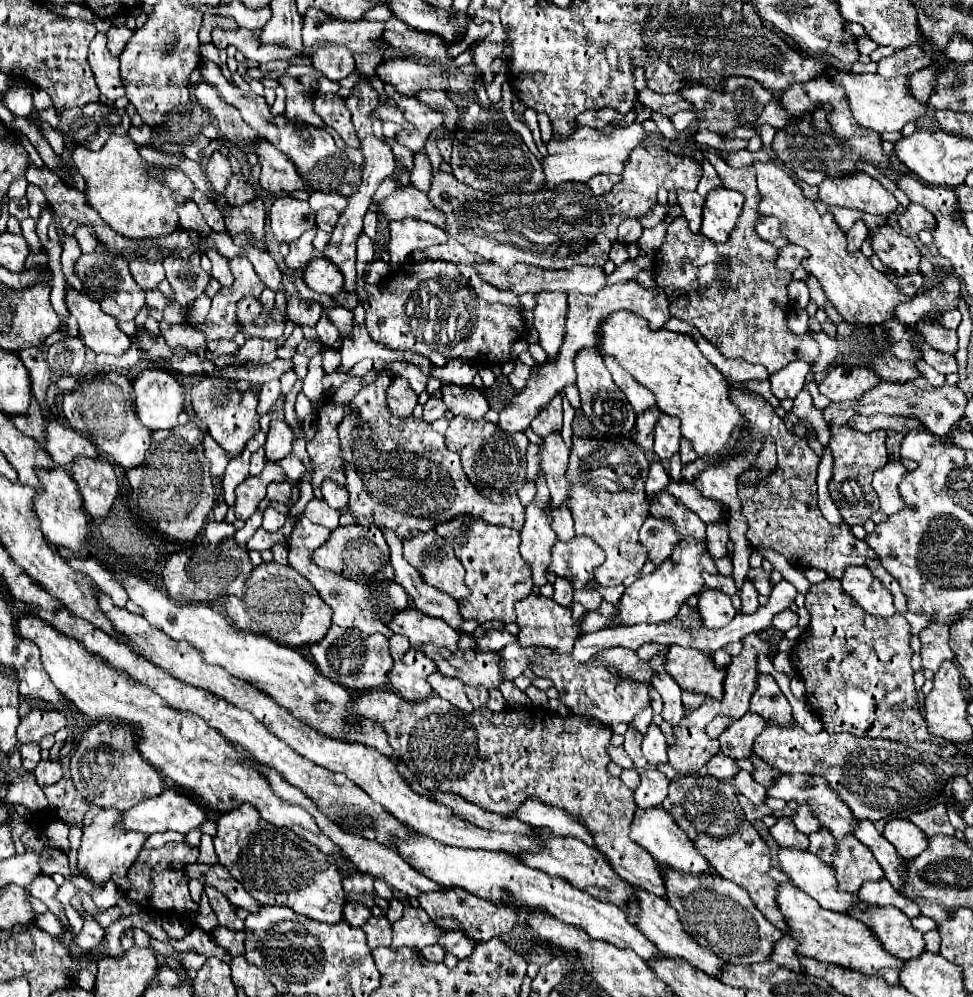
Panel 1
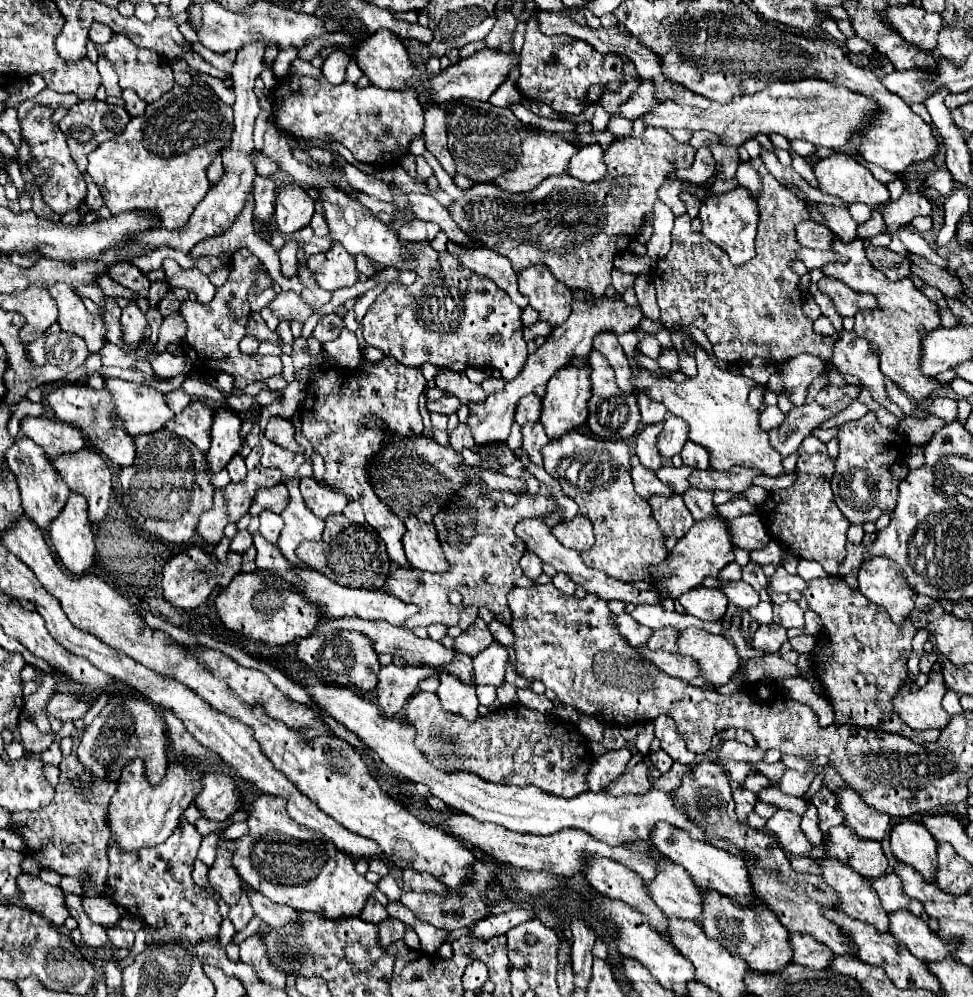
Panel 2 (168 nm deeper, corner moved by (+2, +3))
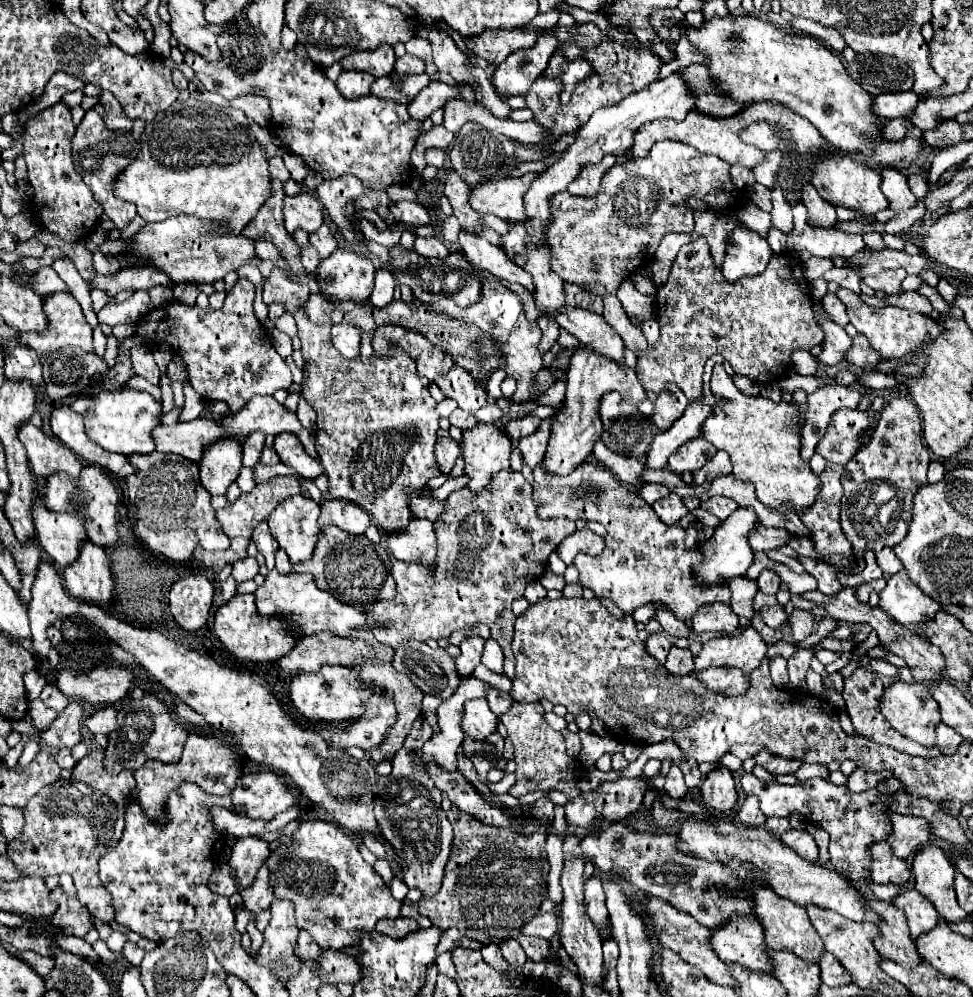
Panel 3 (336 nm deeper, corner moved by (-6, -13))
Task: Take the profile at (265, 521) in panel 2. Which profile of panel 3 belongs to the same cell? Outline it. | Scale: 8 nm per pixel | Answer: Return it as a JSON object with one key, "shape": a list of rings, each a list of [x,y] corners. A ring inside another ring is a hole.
{"shape":[[[278,550],[278,552],[276,552],[276,570],[278,570],[280,574],[292,572],[292,564],[290,564],[288,554],[286,554],[284,550]]]}

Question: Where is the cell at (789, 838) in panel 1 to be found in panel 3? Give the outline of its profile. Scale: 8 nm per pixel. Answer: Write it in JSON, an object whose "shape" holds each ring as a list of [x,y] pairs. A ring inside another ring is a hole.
{"shape":[[[792,828],[792,830],[784,832],[784,834],[780,836],[780,840],[782,840],[786,846],[790,846],[792,850],[800,852],[802,858],[806,858],[806,860],[810,860],[810,862],[816,862],[816,860],[818,860],[816,842],[814,842],[814,838],[812,838],[806,830],[794,830],[794,828]]]}

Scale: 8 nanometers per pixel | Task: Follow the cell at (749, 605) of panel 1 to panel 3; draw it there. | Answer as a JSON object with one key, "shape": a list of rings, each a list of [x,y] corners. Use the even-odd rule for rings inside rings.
{"shape":[[[764,570],[756,580],[756,584],[764,594],[776,594],[780,588],[780,576],[774,570]]]}

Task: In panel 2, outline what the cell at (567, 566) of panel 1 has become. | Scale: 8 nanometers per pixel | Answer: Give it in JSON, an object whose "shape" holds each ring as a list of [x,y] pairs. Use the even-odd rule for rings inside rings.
{"shape":[[[576,516],[570,522],[560,522],[552,528],[552,534],[556,536],[556,540],[560,540],[562,546],[566,548],[574,548],[578,552],[588,552],[594,546],[594,528],[592,522],[584,516]]]}

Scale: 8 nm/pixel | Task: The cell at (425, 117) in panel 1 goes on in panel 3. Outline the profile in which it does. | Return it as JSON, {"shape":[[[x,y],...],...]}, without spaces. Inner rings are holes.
{"shape":[[[236,16],[230,22],[230,30],[222,32],[218,40],[222,52],[220,64],[208,64],[208,60],[190,50],[184,52],[184,62],[210,92],[218,92],[228,100],[248,94],[266,98],[272,110],[270,128],[290,152],[302,156],[308,168],[324,180],[352,174],[372,190],[406,184],[412,176],[410,152],[422,126],[410,118],[406,106],[378,96],[348,100],[340,94],[336,82],[310,58],[284,48],[272,52],[266,48],[266,40],[260,40],[262,36],[244,16]]]}

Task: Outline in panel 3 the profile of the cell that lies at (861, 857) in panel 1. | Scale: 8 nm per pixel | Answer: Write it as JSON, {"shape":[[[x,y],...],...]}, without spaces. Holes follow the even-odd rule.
{"shape":[[[876,842],[870,846],[872,852],[872,868],[870,876],[876,884],[906,884],[910,880],[910,868],[904,860],[894,856],[892,848],[886,842]]]}

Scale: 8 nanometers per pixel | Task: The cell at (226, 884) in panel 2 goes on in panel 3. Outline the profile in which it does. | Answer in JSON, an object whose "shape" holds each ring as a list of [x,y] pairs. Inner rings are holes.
{"shape":[[[258,836],[238,838],[238,842],[232,846],[232,858],[228,862],[236,872],[238,890],[252,884],[258,868],[264,864],[268,856],[270,856],[270,850],[266,840],[260,840]]]}

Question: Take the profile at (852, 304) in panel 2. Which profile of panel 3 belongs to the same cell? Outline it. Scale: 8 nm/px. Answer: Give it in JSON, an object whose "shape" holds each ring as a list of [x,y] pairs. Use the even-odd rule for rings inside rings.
{"shape":[[[840,288],[838,298],[846,304],[850,324],[868,338],[870,346],[884,358],[884,360],[900,360],[908,354],[914,354],[916,350],[924,348],[928,342],[934,342],[940,334],[944,334],[944,324],[918,314],[914,310],[904,310],[896,306],[884,306],[884,308],[872,308],[866,302],[862,302],[854,292]]]}

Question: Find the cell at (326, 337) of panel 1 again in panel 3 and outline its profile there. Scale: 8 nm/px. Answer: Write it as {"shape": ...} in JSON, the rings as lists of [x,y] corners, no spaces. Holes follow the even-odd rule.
{"shape":[[[272,180],[272,194],[260,208],[254,222],[250,222],[240,234],[248,236],[252,240],[266,240],[272,242],[284,258],[290,262],[294,272],[304,272],[300,264],[300,246],[284,232],[284,220],[282,220],[282,200],[284,200],[284,182]]]}

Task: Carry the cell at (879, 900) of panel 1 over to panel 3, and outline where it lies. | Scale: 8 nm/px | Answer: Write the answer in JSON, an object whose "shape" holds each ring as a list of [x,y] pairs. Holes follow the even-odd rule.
{"shape":[[[914,888],[904,890],[892,902],[906,912],[912,936],[920,936],[920,934],[932,930],[938,922],[938,912],[936,912],[934,904],[920,892],[916,892]]]}

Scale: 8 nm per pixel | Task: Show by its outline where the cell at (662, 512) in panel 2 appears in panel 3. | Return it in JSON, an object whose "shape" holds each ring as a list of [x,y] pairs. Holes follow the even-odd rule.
{"shape":[[[668,494],[666,498],[660,498],[652,504],[654,512],[664,524],[676,524],[682,516],[688,514],[688,508],[684,508],[682,500],[676,494]]]}

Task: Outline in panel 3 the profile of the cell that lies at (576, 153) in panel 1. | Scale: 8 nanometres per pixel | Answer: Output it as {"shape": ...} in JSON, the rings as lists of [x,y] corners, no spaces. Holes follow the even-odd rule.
{"shape":[[[536,174],[520,178],[502,178],[478,184],[472,188],[468,204],[480,214],[496,214],[506,222],[524,222],[524,194],[528,192]]]}

